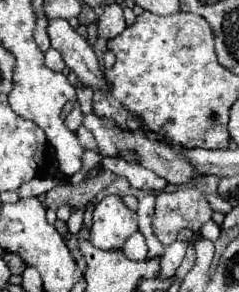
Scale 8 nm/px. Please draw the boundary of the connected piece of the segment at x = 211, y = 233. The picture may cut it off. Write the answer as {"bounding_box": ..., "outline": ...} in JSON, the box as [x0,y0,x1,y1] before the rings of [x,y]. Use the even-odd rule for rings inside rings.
{"bounding_box":[199,221,221,241],"outline":[[[207,221],[201,229],[199,229],[199,237],[205,237],[209,241],[217,241],[221,235],[221,227],[215,221]]]}

